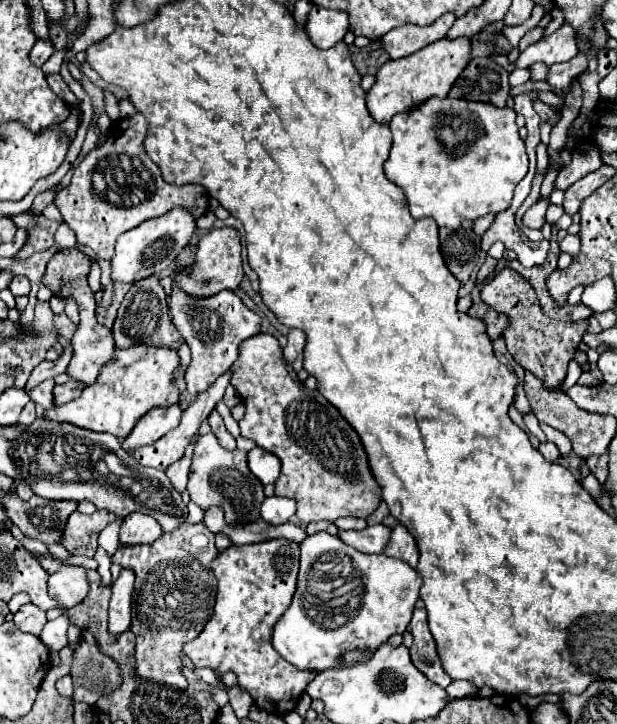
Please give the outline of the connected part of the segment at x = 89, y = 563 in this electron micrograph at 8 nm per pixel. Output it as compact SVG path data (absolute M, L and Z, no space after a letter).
M73 556L71 558L67 559L60 559L63 563L69 564L69 565L76 565L76 566L82 566L86 569L93 569L96 570L98 567L98 563L95 561L94 558L89 558L86 556Z

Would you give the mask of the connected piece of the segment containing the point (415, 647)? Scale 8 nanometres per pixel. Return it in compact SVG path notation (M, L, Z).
M425 609L413 611L413 619L411 619L409 629L413 635L413 645L409 649L413 665L417 665L417 669L421 673L425 673L427 679L431 679L435 685L445 689L451 683L451 679L447 677L447 673L443 673L443 667L439 665L439 657L435 653L435 641L429 633L429 627L427 627Z

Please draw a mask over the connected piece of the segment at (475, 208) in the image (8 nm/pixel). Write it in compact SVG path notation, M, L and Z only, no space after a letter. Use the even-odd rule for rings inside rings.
M431 97L429 101L425 101L423 105L409 109L409 111L401 111L397 113L391 123L391 133L393 133L393 145L391 145L391 153L387 157L387 161L383 163L385 167L385 175L403 189L407 201L409 201L409 211L415 219L435 219L439 227L447 227L447 229L459 229L461 223L465 219L479 219L487 213L499 213L505 211L511 205L513 199L513 191L517 187L517 183L525 177L527 173L527 153L525 153L525 141L519 137L519 129L515 123L515 111L509 107L495 107L495 105L487 105L481 101L465 101L465 99L453 99L453 97ZM441 107L451 107L451 115L465 115L465 113L473 113L475 115L475 123L483 129L483 135L477 137L467 151L457 157L457 155L449 155L443 147L443 143L437 137L437 129L439 129L439 117L441 117Z

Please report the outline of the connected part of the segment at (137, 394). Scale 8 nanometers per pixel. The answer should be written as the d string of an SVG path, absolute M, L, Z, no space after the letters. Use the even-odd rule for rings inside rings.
M133 345L129 349L117 349L115 359L109 361L97 381L89 385L79 399L69 401L57 409L45 411L47 419L67 421L93 431L107 431L115 437L127 437L137 421L157 405L179 403L181 391L173 383L173 373L181 367L179 353L165 347Z

